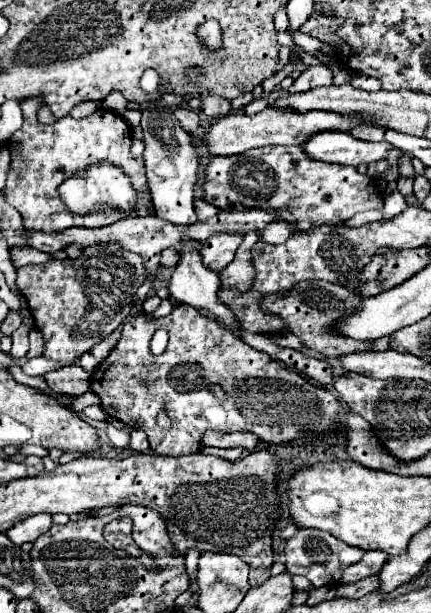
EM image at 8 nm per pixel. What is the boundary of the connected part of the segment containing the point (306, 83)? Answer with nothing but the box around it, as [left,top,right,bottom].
[289,65,333,93]

